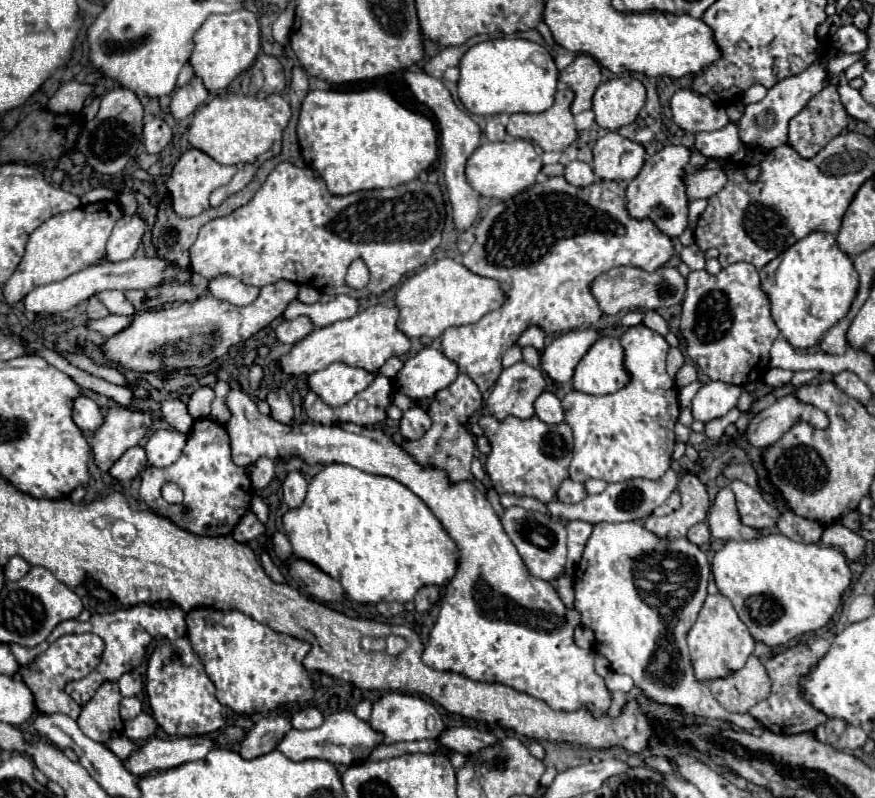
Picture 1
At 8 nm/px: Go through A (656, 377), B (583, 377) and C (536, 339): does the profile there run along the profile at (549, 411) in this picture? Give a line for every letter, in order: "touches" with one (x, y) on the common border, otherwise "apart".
A: touches (562, 408)
B: apart
C: apart

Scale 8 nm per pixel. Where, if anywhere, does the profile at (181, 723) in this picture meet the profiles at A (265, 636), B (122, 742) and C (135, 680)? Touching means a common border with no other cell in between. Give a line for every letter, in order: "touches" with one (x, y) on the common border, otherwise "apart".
A: touches (206, 674)
B: apart
C: touches (144, 683)

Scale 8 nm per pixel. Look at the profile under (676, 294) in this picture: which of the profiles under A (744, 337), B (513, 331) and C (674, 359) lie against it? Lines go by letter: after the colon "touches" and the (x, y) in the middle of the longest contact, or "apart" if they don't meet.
A: touches (684, 292)
B: touches (610, 269)
C: apart

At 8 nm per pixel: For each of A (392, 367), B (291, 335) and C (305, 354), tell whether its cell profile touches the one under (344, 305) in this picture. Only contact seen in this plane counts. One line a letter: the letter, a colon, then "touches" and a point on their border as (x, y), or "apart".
A: apart
B: touches (302, 315)
C: touches (339, 321)

